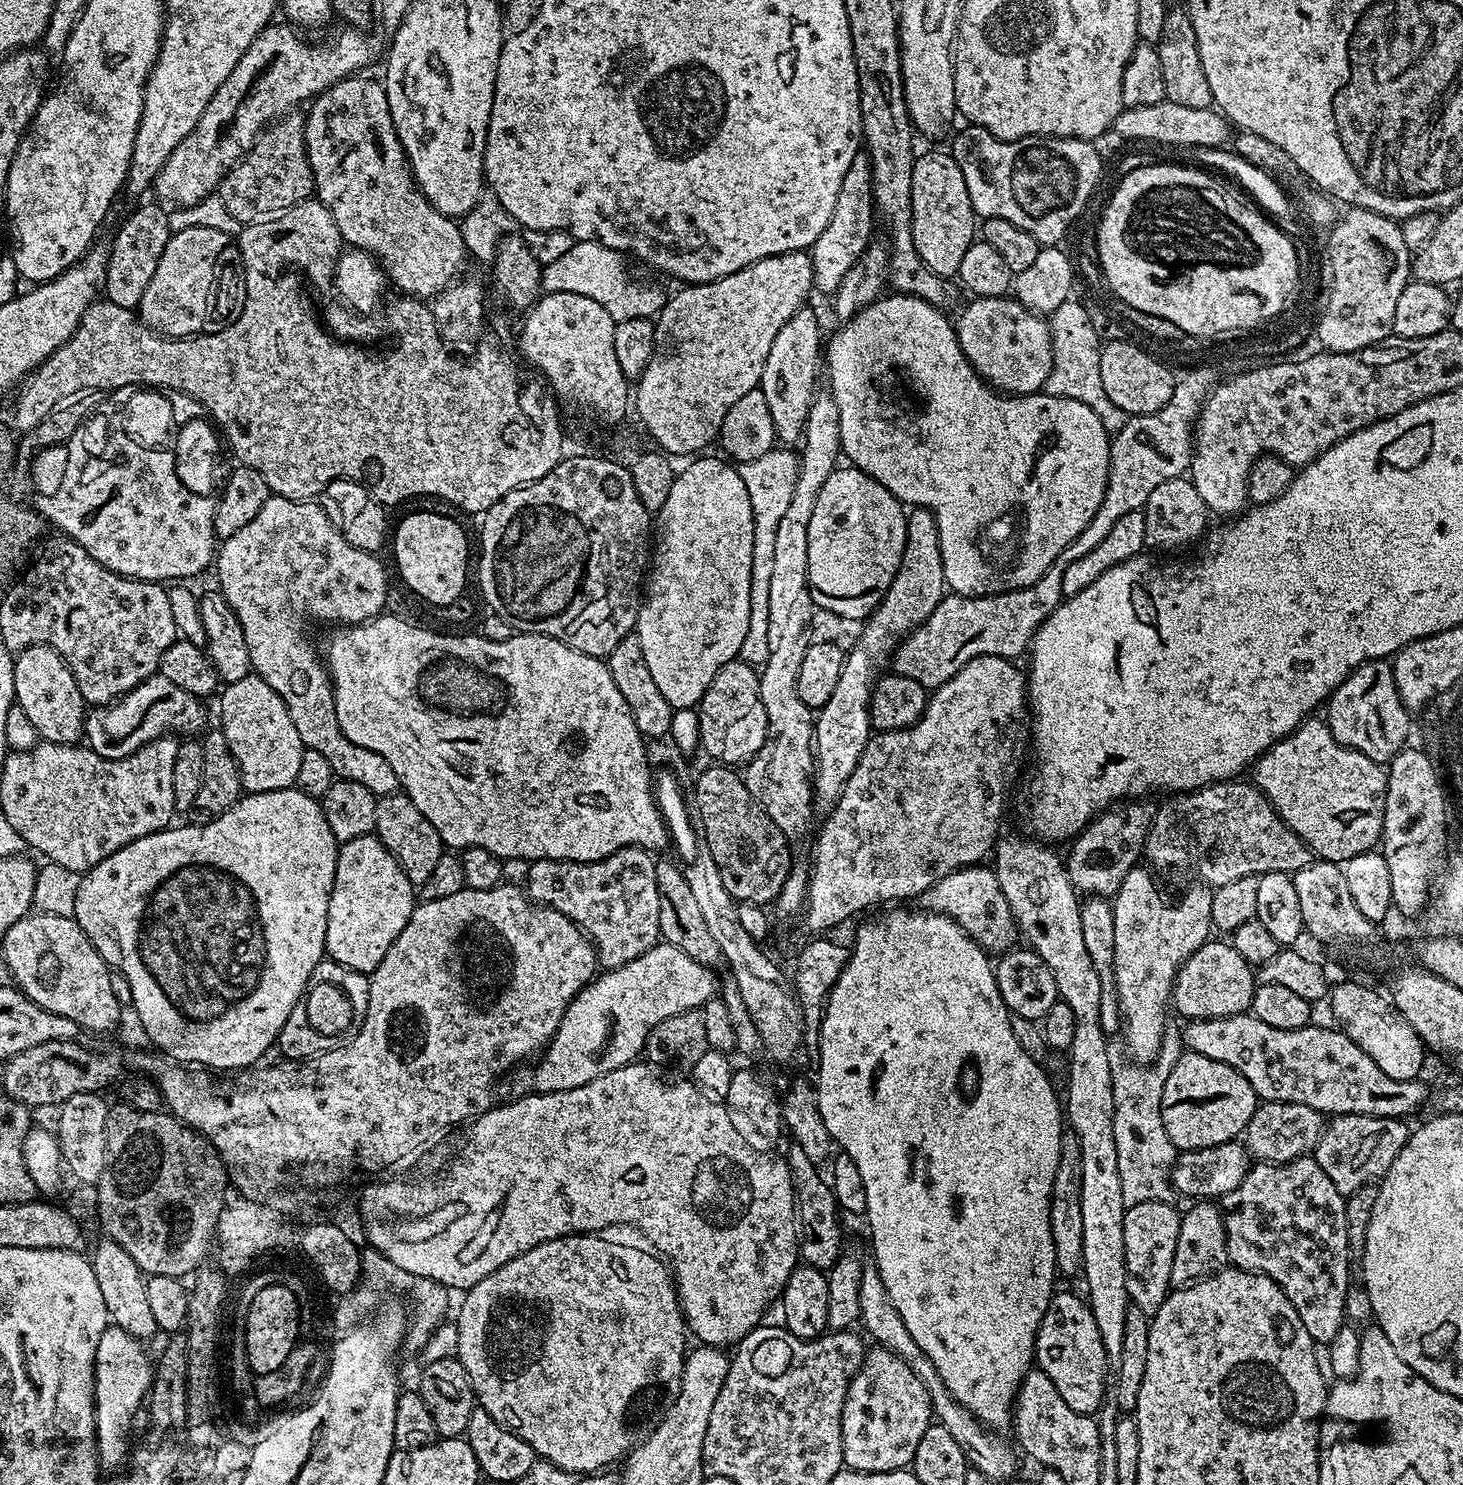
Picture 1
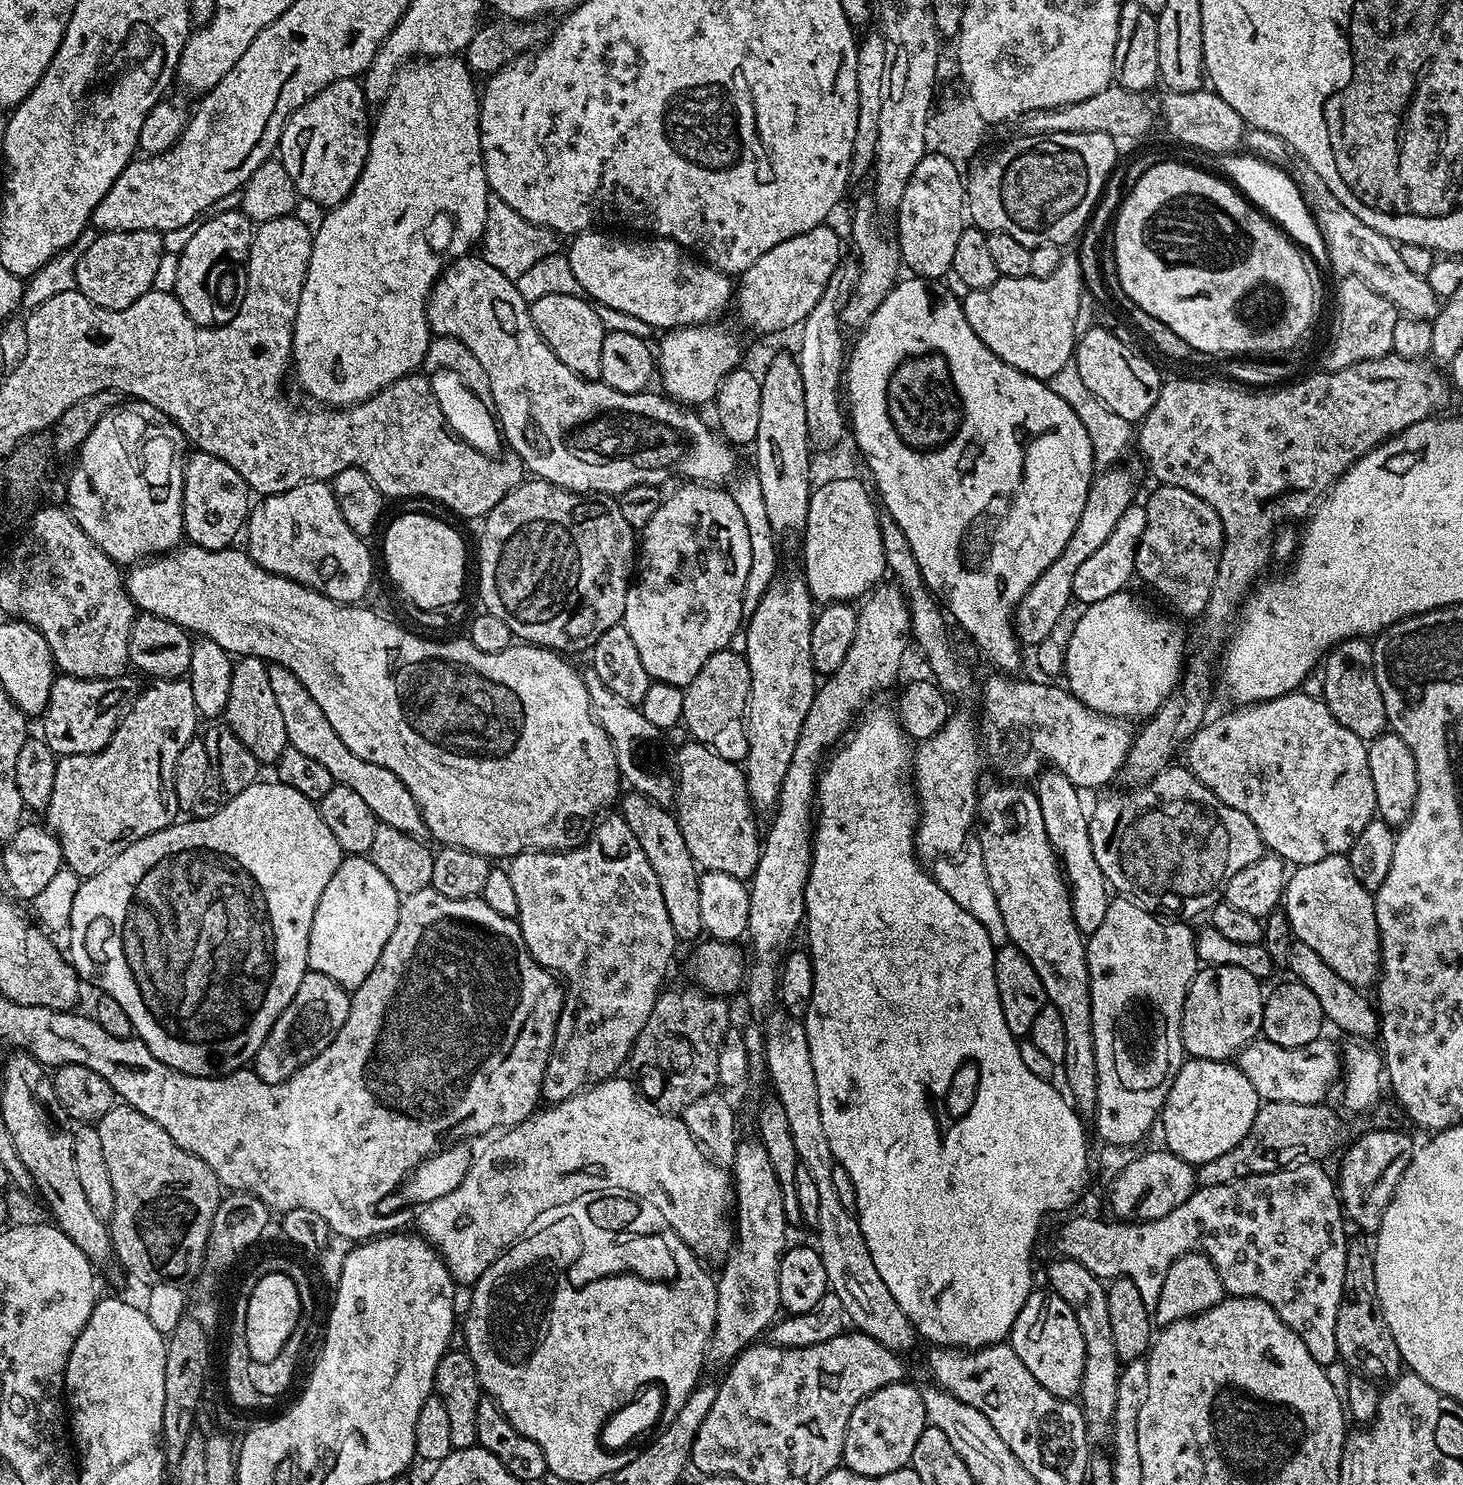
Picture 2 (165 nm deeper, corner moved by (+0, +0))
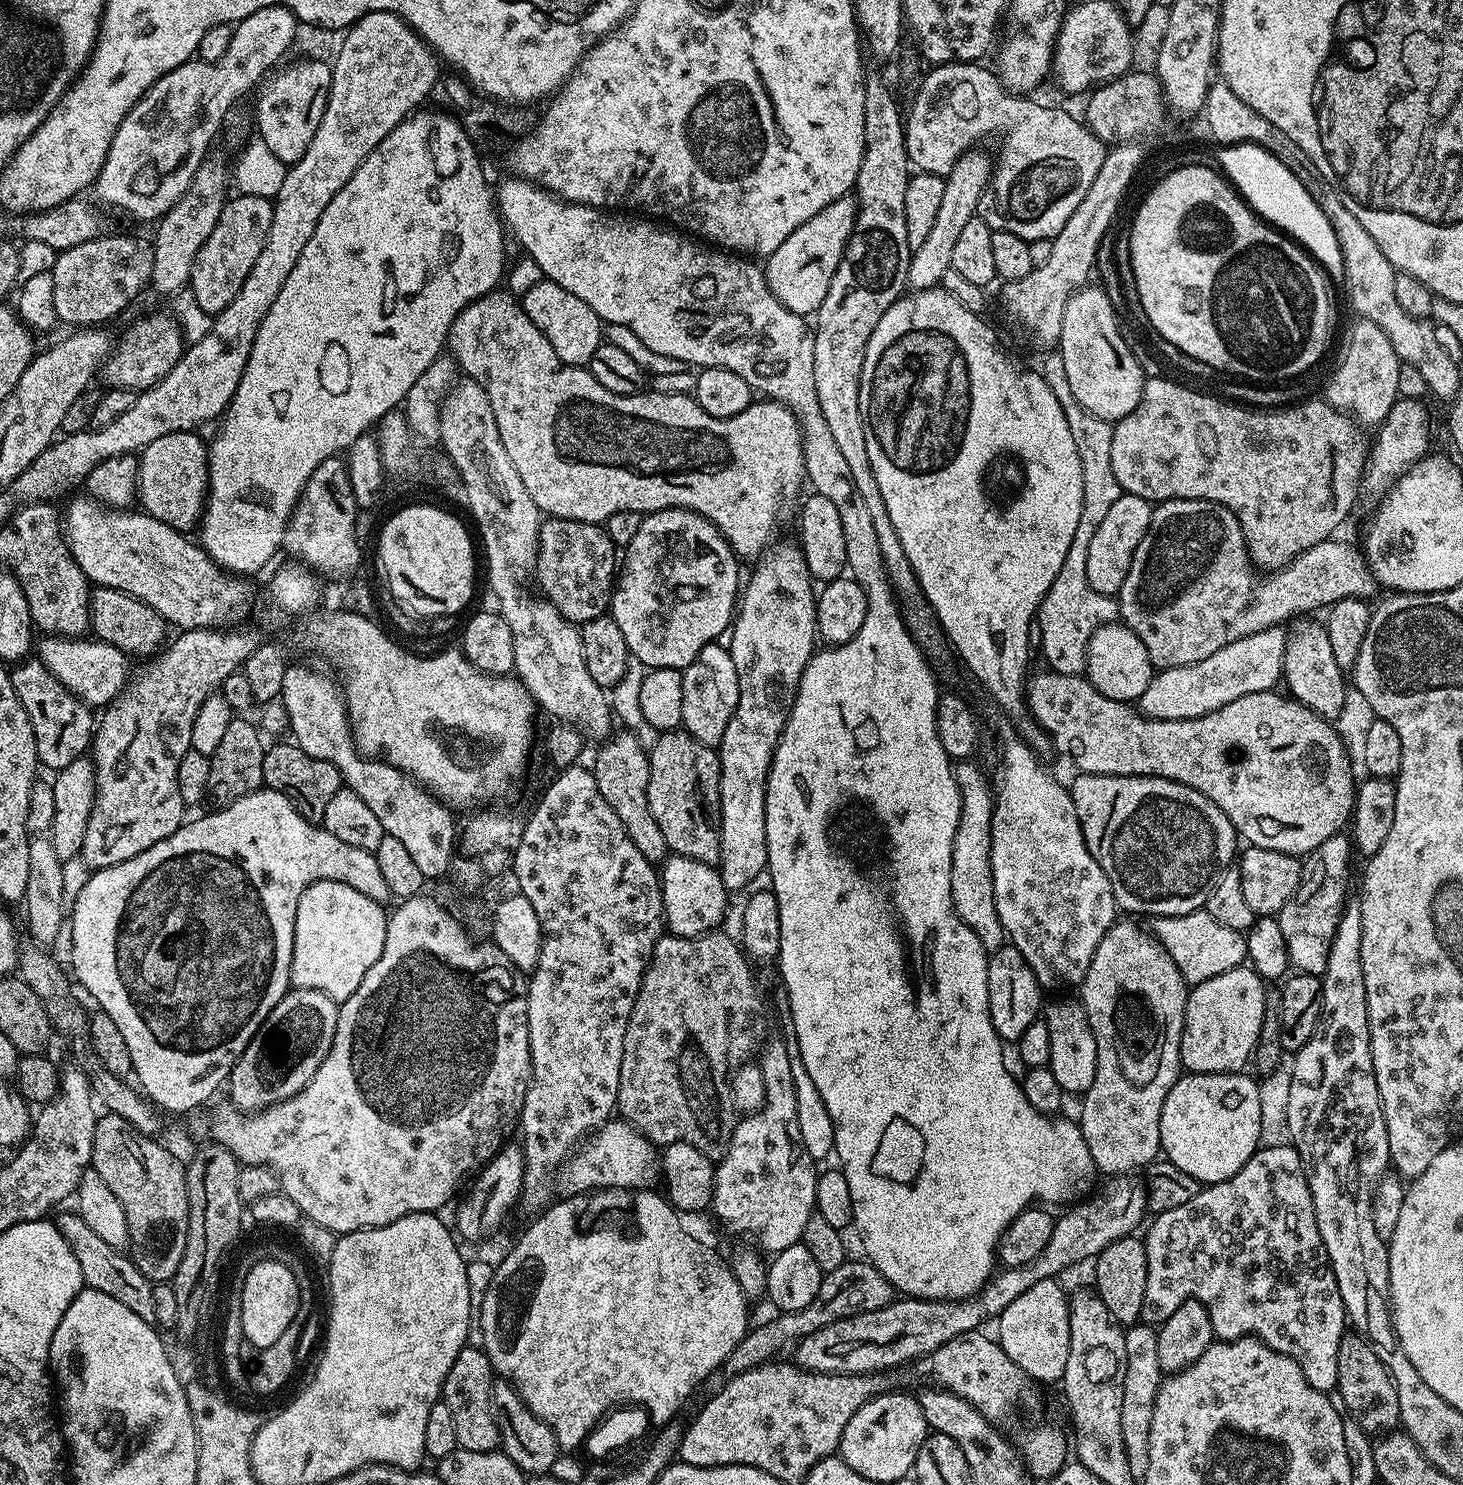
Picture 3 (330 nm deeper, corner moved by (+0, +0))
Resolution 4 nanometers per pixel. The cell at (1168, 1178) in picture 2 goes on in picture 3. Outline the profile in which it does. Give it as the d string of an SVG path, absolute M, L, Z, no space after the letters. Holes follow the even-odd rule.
M1131 1175L1117 1176L1109 1179L1108 1185L1099 1192L1093 1191L1087 1198L1071 1205L1065 1216L1057 1215L1052 1225L1050 1242L1046 1242L1046 1250L1038 1254L1032 1262L1022 1266L1004 1268L997 1271L992 1279L974 1296L967 1296L965 1300L918 1300L915 1298L896 1298L891 1304L882 1306L882 1310L870 1310L866 1314L854 1314L850 1318L842 1318L838 1322L830 1322L822 1326L822 1330L814 1330L814 1334L803 1336L795 1345L794 1363L798 1368L805 1368L811 1372L833 1372L839 1376L867 1376L869 1374L887 1373L887 1368L896 1368L899 1364L911 1365L920 1357L938 1350L938 1346L946 1346L950 1338L958 1338L958 1334L977 1331L987 1320L995 1321L1014 1302L1014 1298L1026 1294L1030 1286L1037 1282L1059 1277L1059 1272L1067 1270L1071 1264L1080 1264L1083 1260L1091 1261L1100 1255L1110 1242L1123 1236L1131 1236L1137 1231L1140 1223L1145 1223L1144 1216L1148 1212L1148 1198L1146 1188Z

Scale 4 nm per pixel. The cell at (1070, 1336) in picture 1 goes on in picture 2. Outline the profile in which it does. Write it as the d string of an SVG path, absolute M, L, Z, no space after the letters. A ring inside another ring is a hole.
M1033 1290L1026 1298L1026 1306L1022 1306L1012 1327L1010 1343L1014 1354L1022 1358L1026 1370L1030 1370L1030 1374L1034 1374L1034 1378L1038 1378L1038 1382L1042 1382L1042 1386L1050 1390L1050 1394L1072 1398L1079 1393L1082 1386L1086 1366L1086 1342L1082 1342L1082 1329L1078 1327L1078 1318L1074 1318L1074 1310L1070 1310L1070 1306L1066 1306L1066 1302L1056 1292L1043 1291Z

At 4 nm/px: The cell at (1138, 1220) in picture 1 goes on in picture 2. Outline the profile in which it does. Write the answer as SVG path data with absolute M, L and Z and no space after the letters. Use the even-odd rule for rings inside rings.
M1301 1162L1290 1168L1279 1168L1277 1172L1238 1178L1234 1182L1226 1182L1218 1186L1197 1187L1192 1196L1186 1198L1186 1202L1182 1202L1182 1206L1170 1210L1170 1214L1166 1214L1157 1220L1111 1222L1112 1224L1107 1224L1106 1221L1095 1220L1092 1216L1076 1216L1069 1224L1061 1226L1060 1233L1056 1236L1056 1248L1060 1251L1057 1253L1061 1257L1074 1262L1082 1262L1082 1266L1086 1266L1086 1270L1090 1270L1090 1274L1094 1274L1099 1280L1105 1282L1111 1282L1117 1276L1128 1276L1134 1282L1134 1286L1138 1286L1138 1290L1142 1294L1142 1302L1146 1302L1146 1306L1152 1310L1155 1309L1158 1302L1158 1294L1162 1294L1162 1282L1166 1282L1166 1270L1170 1270L1173 1262L1179 1256L1185 1256L1187 1252L1203 1252L1205 1256L1212 1259L1216 1269L1223 1275L1224 1290L1228 1296L1249 1296L1266 1302L1276 1311L1278 1318L1282 1318L1282 1322L1286 1322L1286 1326L1290 1326L1290 1330L1294 1330L1294 1334L1298 1334L1298 1338L1302 1338L1302 1342L1306 1342L1306 1350L1310 1350L1314 1362L1331 1366L1332 1363L1337 1363L1338 1360L1336 1354L1338 1342L1334 1338L1334 1326L1338 1322L1338 1306L1342 1298L1342 1278L1346 1278L1346 1254L1348 1253L1350 1236L1349 1233L1344 1233L1346 1216L1342 1211L1337 1185L1334 1183L1333 1177L1331 1180L1320 1167L1321 1165L1316 1162Z

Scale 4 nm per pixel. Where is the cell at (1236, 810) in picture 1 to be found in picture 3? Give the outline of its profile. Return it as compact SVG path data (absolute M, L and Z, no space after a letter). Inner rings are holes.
M1080 774L1077 777L1077 780L1073 784L1070 784L1074 810L1078 810L1078 822L1082 826L1082 834L1086 838L1086 846L1090 850L1090 854L1094 854L1094 862L1098 862L1098 866L1102 866L1106 878L1110 878L1110 886L1116 899L1117 909L1124 911L1125 908L1128 911L1125 913L1128 914L1141 912L1142 915L1148 916L1147 918L1181 916L1182 914L1201 911L1204 903L1208 901L1209 885L1213 883L1214 877L1221 870L1229 867L1233 863L1234 857L1238 852L1238 847L1236 848L1238 833L1236 827L1230 822L1230 818L1226 818L1226 814L1222 814L1222 810L1218 810L1218 806L1214 806L1214 802L1210 802L1210 798L1198 794L1198 790L1194 790L1190 786L1179 784L1173 780L1167 780L1161 776L1103 776L1102 774Z

